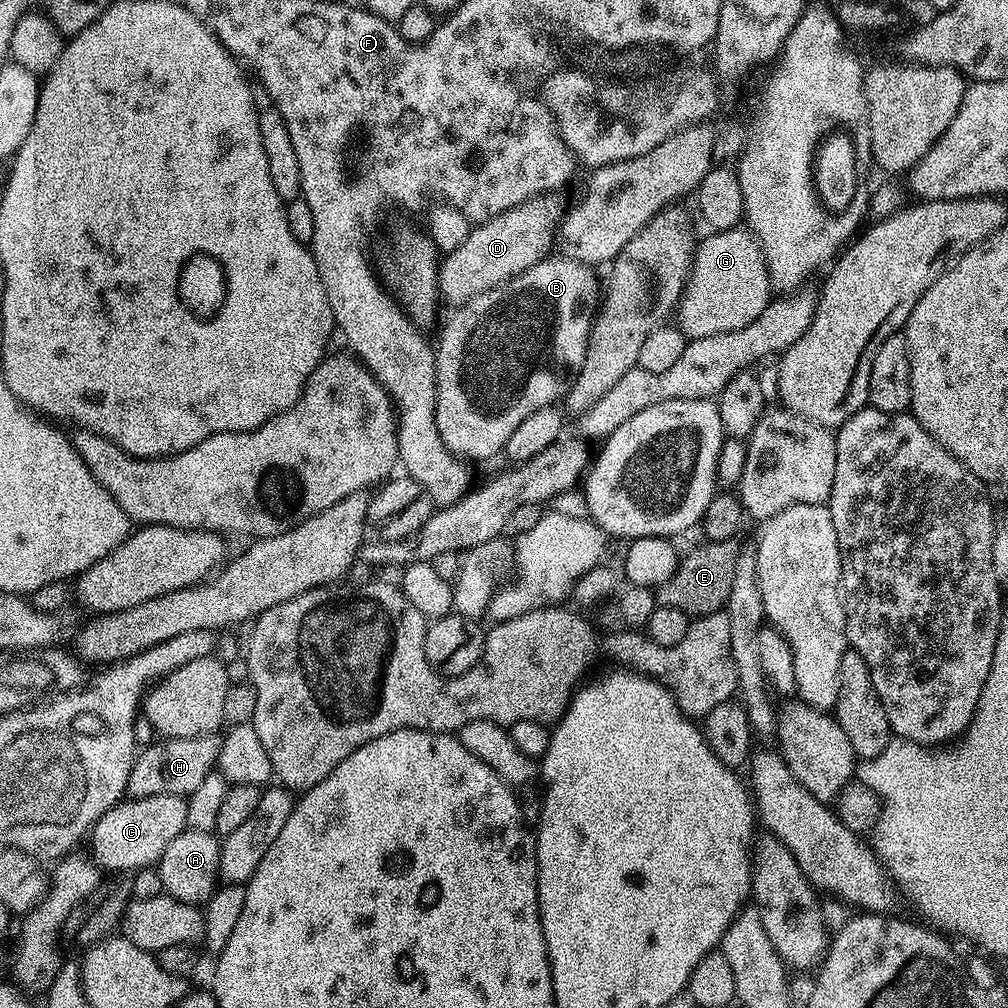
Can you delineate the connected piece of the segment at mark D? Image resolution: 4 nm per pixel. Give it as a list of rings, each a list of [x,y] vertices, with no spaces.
[[[545,192],[542,196],[535,196],[502,214],[498,214],[489,220],[481,220],[473,227],[471,234],[458,246],[458,250],[447,253],[439,261],[440,266],[440,298],[445,305],[453,304],[453,309],[463,308],[466,302],[478,298],[478,294],[486,294],[486,290],[494,290],[502,286],[510,278],[530,270],[539,260],[549,259],[548,252],[554,248],[554,237],[560,227],[560,221],[564,218],[566,203],[556,192]]]

